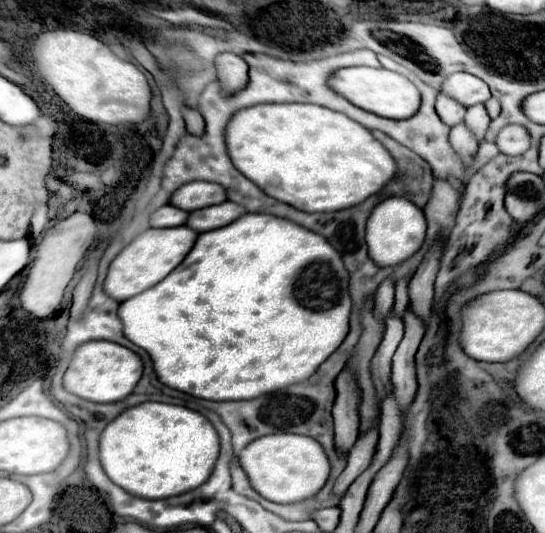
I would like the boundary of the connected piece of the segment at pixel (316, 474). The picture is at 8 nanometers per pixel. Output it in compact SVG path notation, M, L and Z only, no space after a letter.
M277 433L259 437L239 453L239 461L243 471L249 475L251 487L261 497L281 505L299 503L315 497L315 493L323 489L331 473L331 463L329 457L323 453L323 447L315 439L305 435Z

